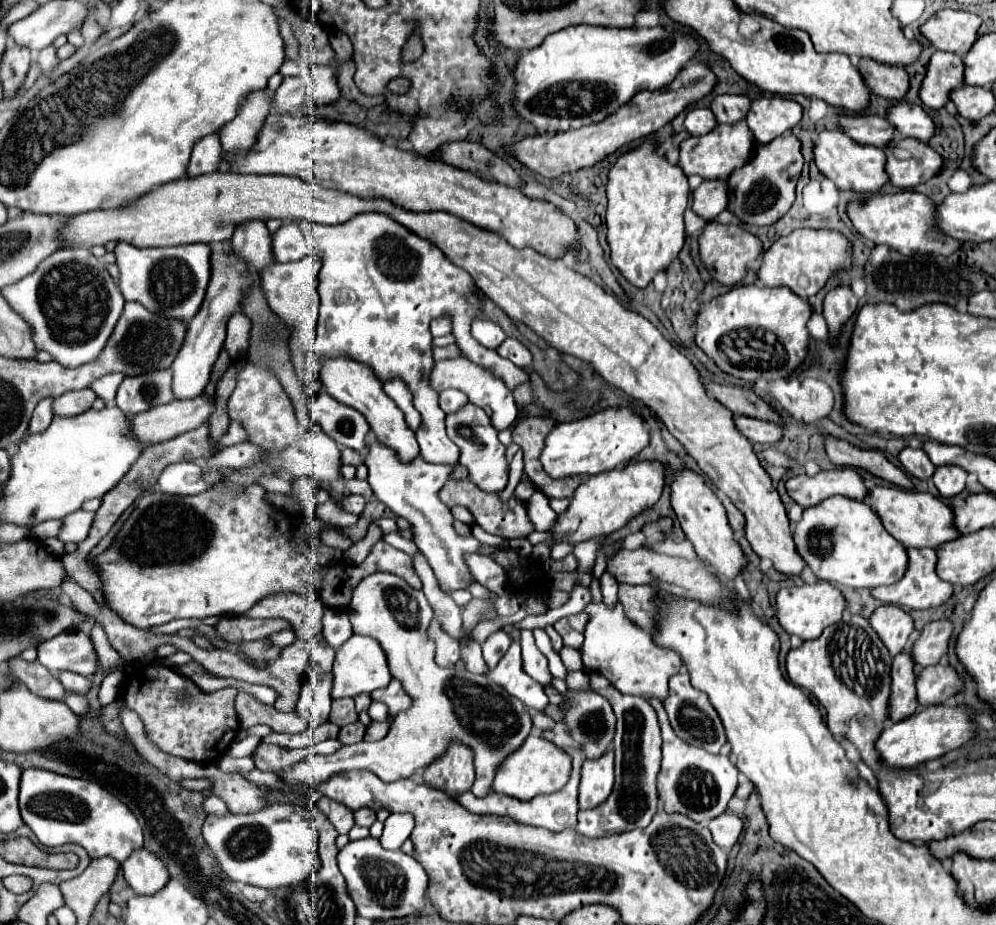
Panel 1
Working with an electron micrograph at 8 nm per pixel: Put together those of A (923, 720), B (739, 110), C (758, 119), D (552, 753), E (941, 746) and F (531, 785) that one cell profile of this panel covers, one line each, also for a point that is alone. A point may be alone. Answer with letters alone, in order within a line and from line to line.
A E
B
C
D F

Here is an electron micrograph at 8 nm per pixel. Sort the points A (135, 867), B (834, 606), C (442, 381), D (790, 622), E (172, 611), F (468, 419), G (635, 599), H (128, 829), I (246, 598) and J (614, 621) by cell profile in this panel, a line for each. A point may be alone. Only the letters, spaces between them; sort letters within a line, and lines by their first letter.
A
B D
C
E I
F
G
H
J

